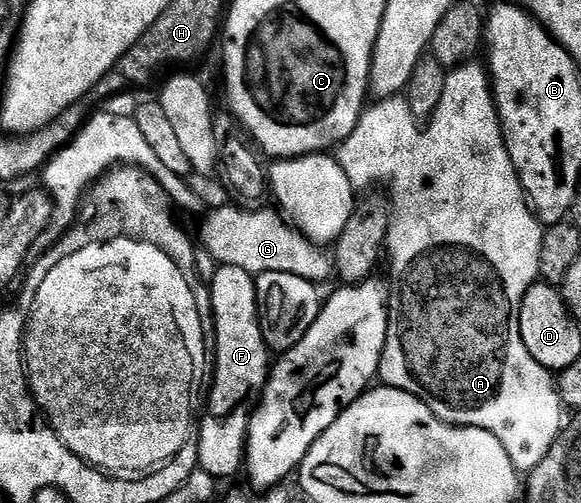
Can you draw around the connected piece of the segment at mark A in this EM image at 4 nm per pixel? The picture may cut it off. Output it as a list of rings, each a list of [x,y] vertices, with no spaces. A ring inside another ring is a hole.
[[[472,60],[464,66],[456,66],[448,73],[445,80],[445,92],[441,96],[441,104],[437,104],[437,112],[431,119],[427,131],[422,134],[415,121],[413,112],[409,108],[406,97],[396,96],[385,98],[374,103],[375,107],[362,115],[353,132],[347,137],[345,144],[337,150],[337,160],[341,168],[353,179],[356,187],[375,188],[380,182],[389,191],[391,203],[391,227],[387,233],[385,247],[386,257],[391,257],[391,278],[389,277],[389,297],[387,300],[387,339],[383,349],[383,359],[379,365],[378,377],[386,385],[409,392],[417,396],[445,424],[450,426],[472,426],[481,428],[497,440],[501,440],[501,448],[509,452],[509,460],[520,472],[529,472],[547,454],[552,453],[555,437],[559,434],[559,425],[563,422],[565,407],[559,399],[557,382],[552,371],[546,370],[529,354],[521,338],[521,320],[519,309],[525,294],[539,278],[539,261],[541,260],[541,240],[544,227],[531,209],[523,186],[515,171],[507,143],[503,136],[503,129],[499,123],[499,108],[495,104],[495,96],[491,92],[491,79],[486,65],[478,66],[478,61]]]

